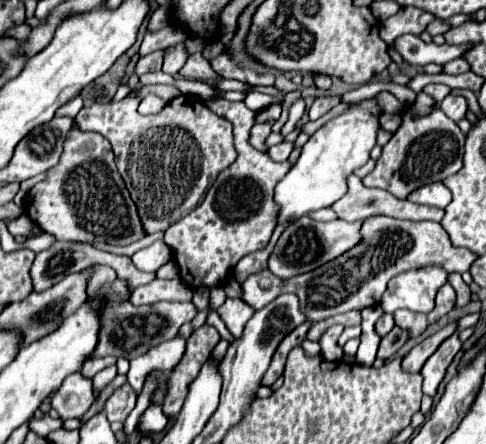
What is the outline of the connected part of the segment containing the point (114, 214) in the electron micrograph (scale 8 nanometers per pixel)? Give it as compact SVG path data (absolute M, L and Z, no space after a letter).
M69 131L59 165L47 171L47 179L29 191L25 211L45 233L63 241L129 245L143 239L135 203L117 173L111 145L99 133Z

